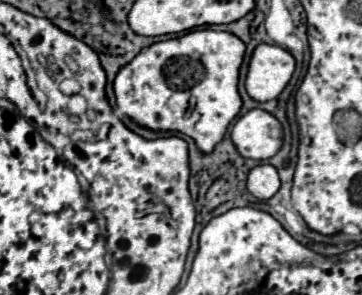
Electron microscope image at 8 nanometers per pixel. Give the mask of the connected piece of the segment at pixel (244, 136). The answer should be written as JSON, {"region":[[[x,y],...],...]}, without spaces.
{"region":[[[254,108],[238,118],[230,136],[244,158],[268,160],[282,146],[282,124],[268,112]]]}

